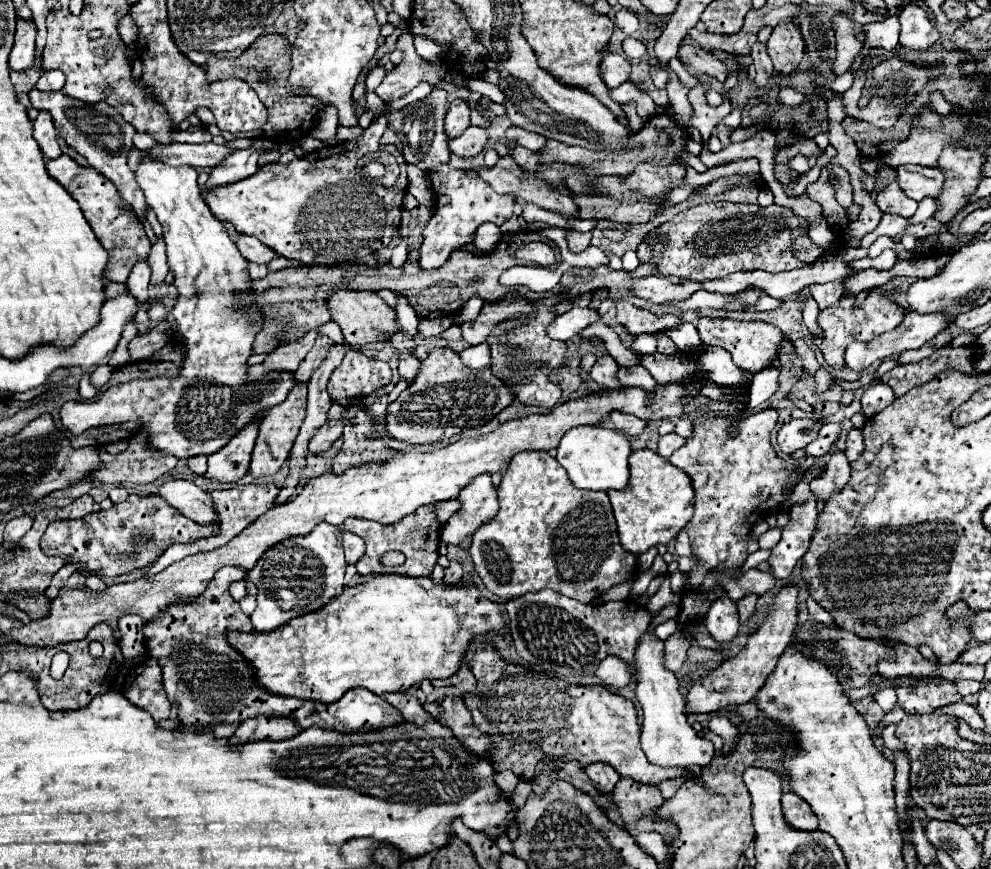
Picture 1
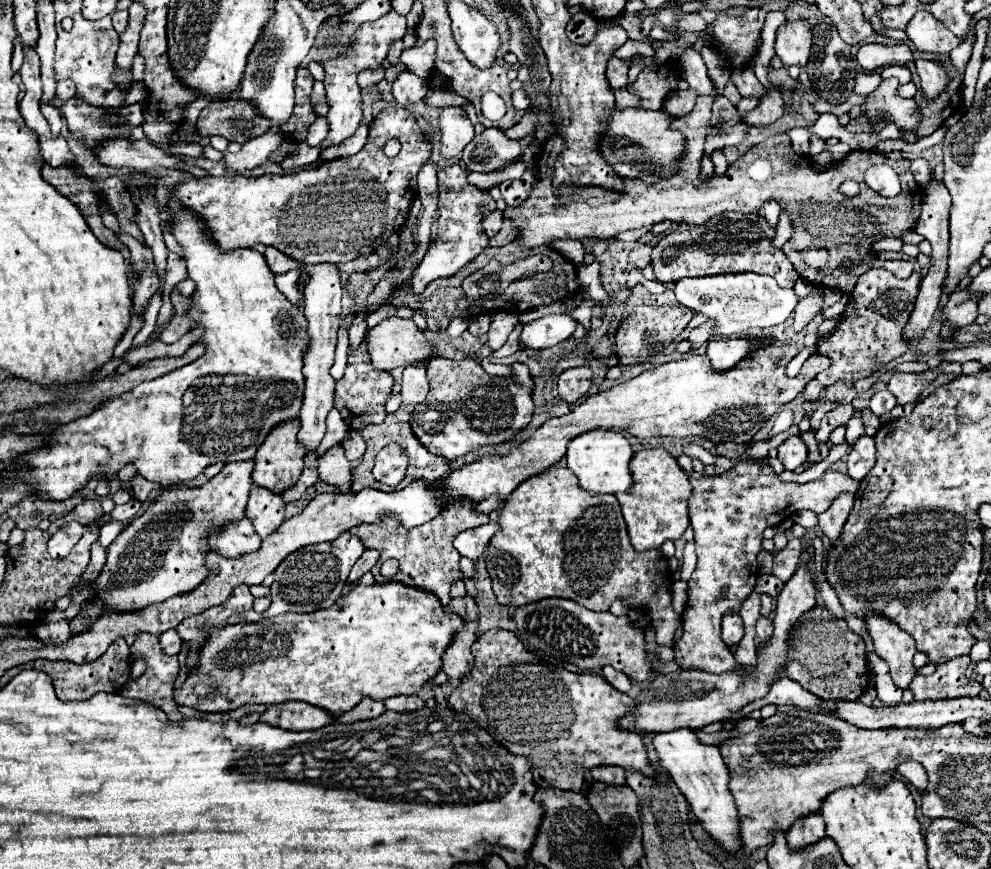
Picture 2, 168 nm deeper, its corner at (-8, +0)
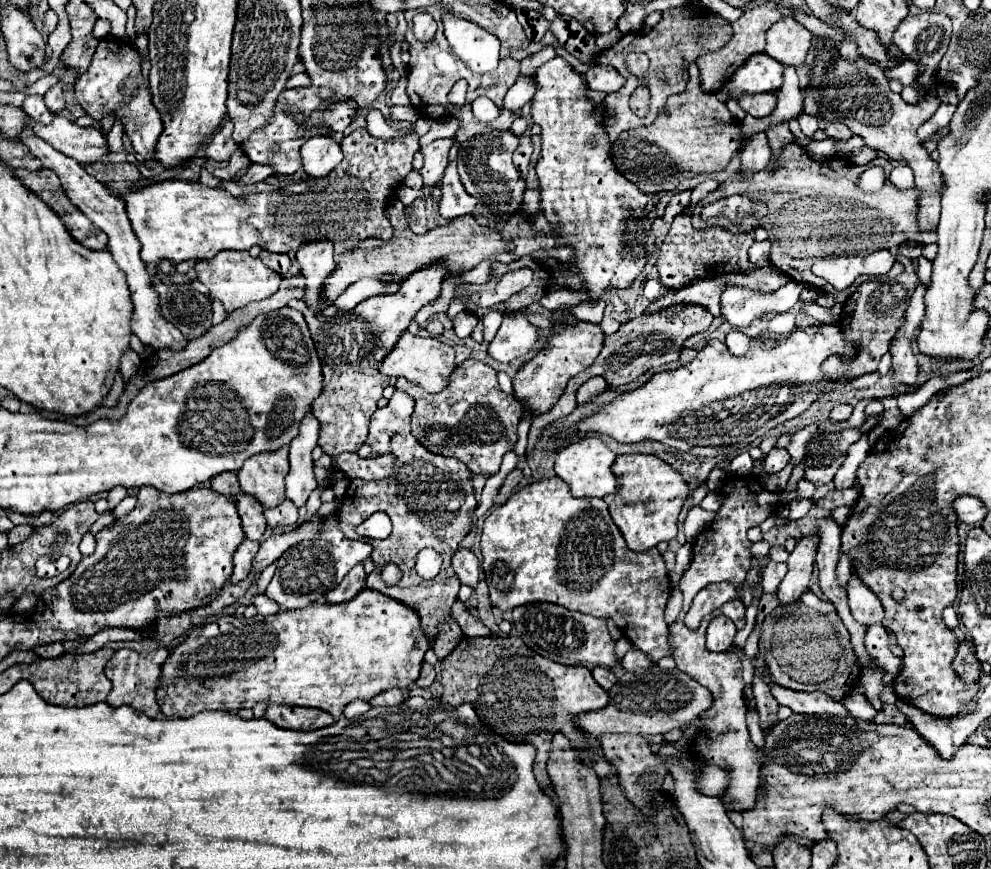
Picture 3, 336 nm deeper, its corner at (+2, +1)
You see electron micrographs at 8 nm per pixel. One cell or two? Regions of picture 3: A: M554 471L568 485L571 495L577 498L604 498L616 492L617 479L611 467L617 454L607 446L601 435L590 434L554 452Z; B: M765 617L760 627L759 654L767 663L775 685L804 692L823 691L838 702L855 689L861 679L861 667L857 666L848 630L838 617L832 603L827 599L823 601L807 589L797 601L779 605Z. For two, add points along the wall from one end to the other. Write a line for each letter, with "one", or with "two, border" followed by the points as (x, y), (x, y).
A: one
B: one

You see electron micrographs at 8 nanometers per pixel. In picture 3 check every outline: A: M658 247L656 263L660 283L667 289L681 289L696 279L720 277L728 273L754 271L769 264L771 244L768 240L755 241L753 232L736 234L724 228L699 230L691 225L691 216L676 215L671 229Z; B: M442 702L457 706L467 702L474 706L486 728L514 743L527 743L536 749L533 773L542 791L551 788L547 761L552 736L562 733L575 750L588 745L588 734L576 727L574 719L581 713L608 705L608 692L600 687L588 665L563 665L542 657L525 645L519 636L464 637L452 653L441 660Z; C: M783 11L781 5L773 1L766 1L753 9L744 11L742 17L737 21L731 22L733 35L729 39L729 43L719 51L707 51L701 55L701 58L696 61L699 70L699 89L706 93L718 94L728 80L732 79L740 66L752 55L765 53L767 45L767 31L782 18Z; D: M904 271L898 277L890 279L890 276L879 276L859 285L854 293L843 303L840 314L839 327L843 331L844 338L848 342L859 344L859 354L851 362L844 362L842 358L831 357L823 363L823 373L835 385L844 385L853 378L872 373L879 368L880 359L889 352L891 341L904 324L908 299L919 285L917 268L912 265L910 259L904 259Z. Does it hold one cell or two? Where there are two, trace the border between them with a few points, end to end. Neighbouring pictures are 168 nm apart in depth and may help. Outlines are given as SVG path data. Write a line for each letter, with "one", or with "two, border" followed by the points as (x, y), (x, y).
A: two, border (754, 240), (747, 250), (747, 258), (757, 267)
B: one
C: one
D: one

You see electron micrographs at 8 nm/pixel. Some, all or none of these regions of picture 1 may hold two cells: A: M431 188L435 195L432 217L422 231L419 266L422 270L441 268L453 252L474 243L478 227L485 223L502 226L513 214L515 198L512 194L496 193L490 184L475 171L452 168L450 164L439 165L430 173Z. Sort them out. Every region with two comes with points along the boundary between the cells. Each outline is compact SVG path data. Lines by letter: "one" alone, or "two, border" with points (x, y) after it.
A: one

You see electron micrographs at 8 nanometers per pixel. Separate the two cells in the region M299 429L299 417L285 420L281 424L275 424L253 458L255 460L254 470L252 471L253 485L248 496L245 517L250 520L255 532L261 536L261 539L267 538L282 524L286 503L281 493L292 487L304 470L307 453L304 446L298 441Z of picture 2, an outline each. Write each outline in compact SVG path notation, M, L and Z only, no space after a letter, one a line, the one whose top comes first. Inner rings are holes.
M299 417L285 420L281 424L275 424L274 428L270 429L269 434L253 458L255 460L254 470L252 471L253 485L262 486L281 494L298 481L300 473L304 470L307 455L304 446L297 438L299 429Z
M252 485L248 496L245 517L250 520L261 539L276 531L284 520L286 503L281 494Z

